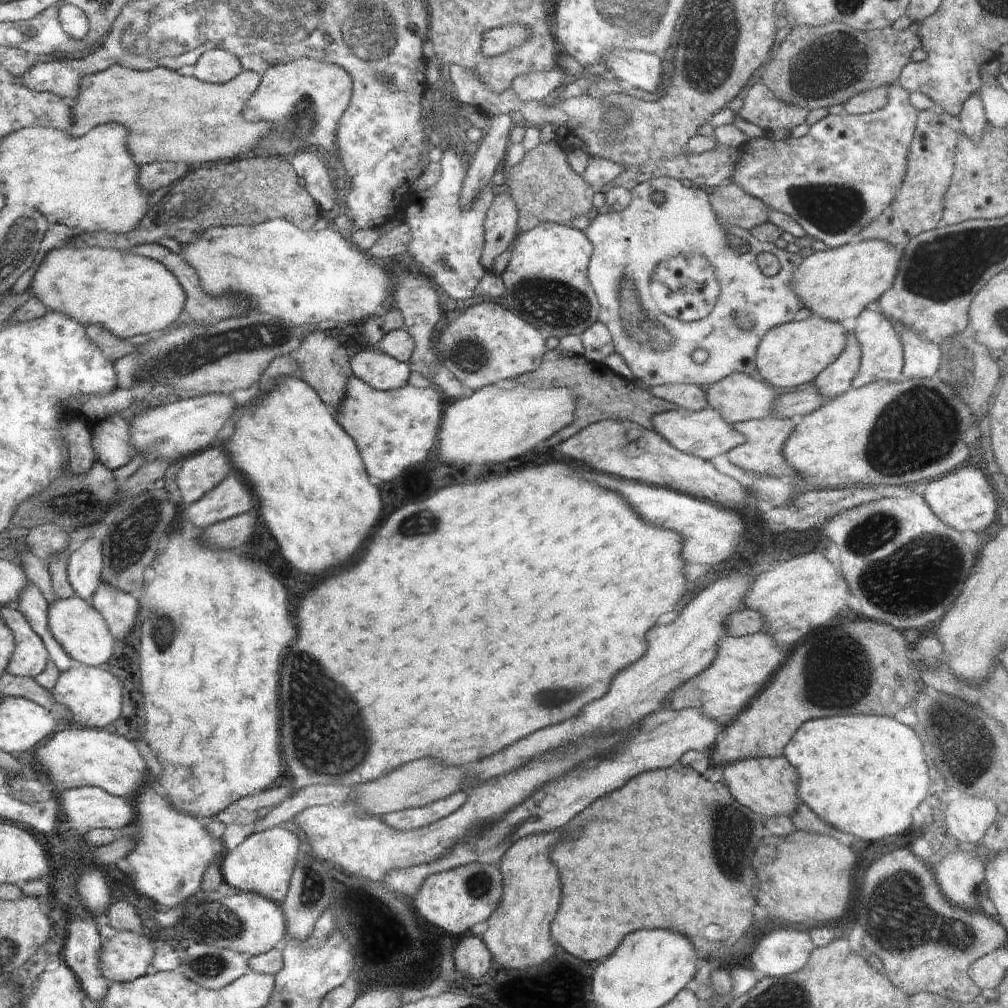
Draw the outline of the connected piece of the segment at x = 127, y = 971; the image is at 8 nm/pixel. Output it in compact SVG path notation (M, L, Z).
M122 930L110 938L100 950L100 973L112 983L135 981L146 975L146 968L156 956L157 948L152 948L147 936L135 931Z

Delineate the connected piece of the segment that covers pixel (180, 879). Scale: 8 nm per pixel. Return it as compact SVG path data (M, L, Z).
M146 786L133 801L137 806L138 818L135 821L138 826L134 832L134 850L127 858L134 873L125 875L127 883L162 909L182 906L199 893L209 866L218 858L217 840L207 830L208 822L176 812L176 808L170 806L170 802L152 786Z

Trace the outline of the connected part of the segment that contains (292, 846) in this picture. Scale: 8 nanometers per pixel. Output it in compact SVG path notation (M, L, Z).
M272 828L247 837L234 850L223 855L220 861L221 874L224 883L237 891L260 894L273 902L285 902L284 896L288 896L299 853L298 838L292 832L284 828Z

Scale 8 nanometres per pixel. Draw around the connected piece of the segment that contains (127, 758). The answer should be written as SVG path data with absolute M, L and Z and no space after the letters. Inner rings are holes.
M79 726L60 730L32 753L38 764L35 769L45 777L45 782L50 780L58 790L99 787L110 795L129 797L134 796L146 782L146 760L140 756L138 748L123 736L106 730Z

